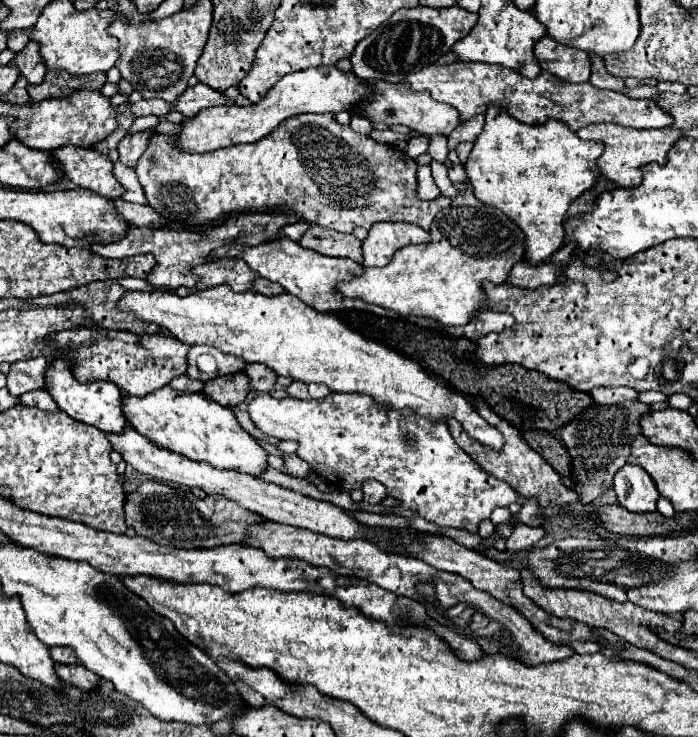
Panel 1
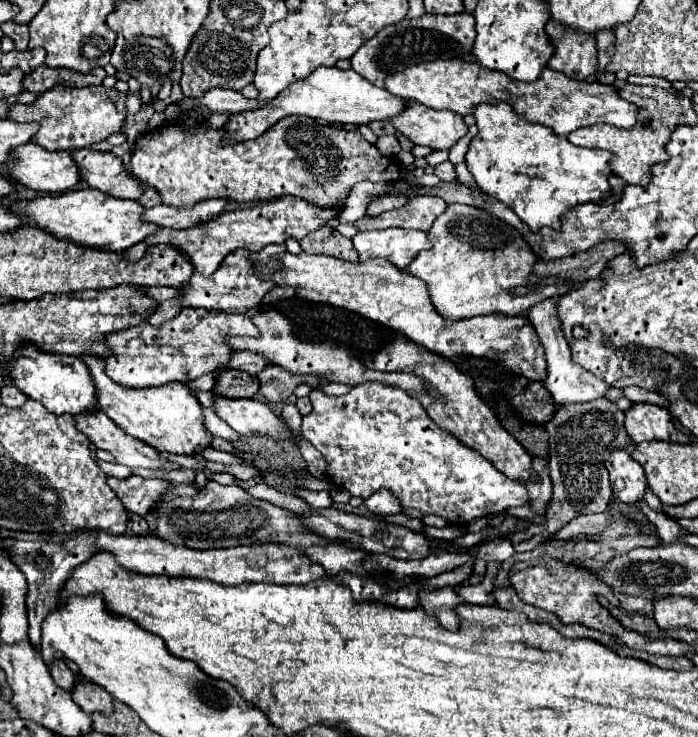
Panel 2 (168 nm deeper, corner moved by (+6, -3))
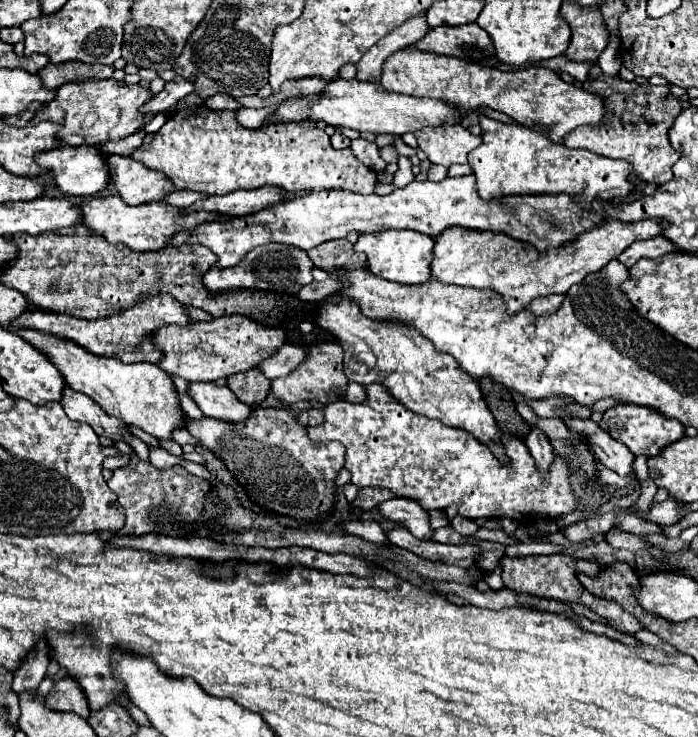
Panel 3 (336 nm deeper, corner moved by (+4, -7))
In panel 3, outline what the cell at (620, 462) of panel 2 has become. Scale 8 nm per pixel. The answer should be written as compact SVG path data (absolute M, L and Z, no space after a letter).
M562 416L564 422L568 422L570 430L578 430L588 434L588 442L592 446L594 456L600 460L602 466L606 466L612 472L618 472L620 476L632 474L632 464L634 464L634 454L618 440L608 436L596 422L592 420L578 420L572 416Z

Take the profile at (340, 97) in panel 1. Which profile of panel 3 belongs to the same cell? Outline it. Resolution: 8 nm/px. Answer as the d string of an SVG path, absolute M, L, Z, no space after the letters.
M334 78L324 88L324 94L316 94L316 98L288 98L284 100L274 114L268 116L268 122L298 122L298 120L324 120L330 126L352 128L358 132L374 132L374 134L406 134L416 132L424 126L440 126L442 122L460 122L458 110L448 106L446 102L436 102L428 98L414 98L396 92L386 92L378 82L360 82L360 80L344 80Z

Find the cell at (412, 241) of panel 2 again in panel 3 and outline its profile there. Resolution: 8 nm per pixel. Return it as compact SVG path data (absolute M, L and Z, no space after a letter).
M382 230L380 234L360 234L354 244L356 252L366 252L370 272L378 274L384 280L400 284L422 284L430 280L430 262L432 262L434 240L416 230Z

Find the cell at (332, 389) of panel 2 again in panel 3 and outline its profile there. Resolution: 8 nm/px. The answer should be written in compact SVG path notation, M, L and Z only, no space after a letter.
M350 382L344 400L348 400L348 402L362 402L364 398L366 398L366 396L364 396L364 386L360 386L360 384L356 384L356 382Z

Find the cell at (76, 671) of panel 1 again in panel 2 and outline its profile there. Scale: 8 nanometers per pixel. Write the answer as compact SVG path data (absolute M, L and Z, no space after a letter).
M78 682L74 688L72 700L86 712L94 714L100 712L104 716L110 716L114 712L114 698L98 684L94 682Z

